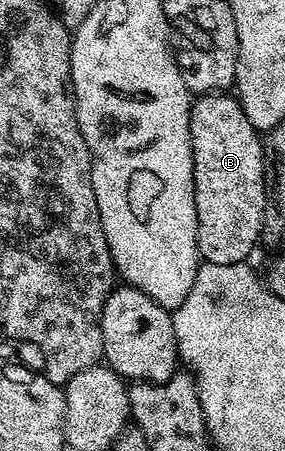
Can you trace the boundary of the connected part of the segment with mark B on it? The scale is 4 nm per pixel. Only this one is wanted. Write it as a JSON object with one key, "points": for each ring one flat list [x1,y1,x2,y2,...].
{"points":[[215,93,200,95,190,105,190,140,194,150,194,200,196,201,196,217,198,218,198,254,205,262,216,265,232,265,247,262,251,257,250,250,260,243,262,220,268,206,268,184,266,182,266,161,264,158,264,143,260,132,244,117,244,109,238,104,237,98,230,93]]}

